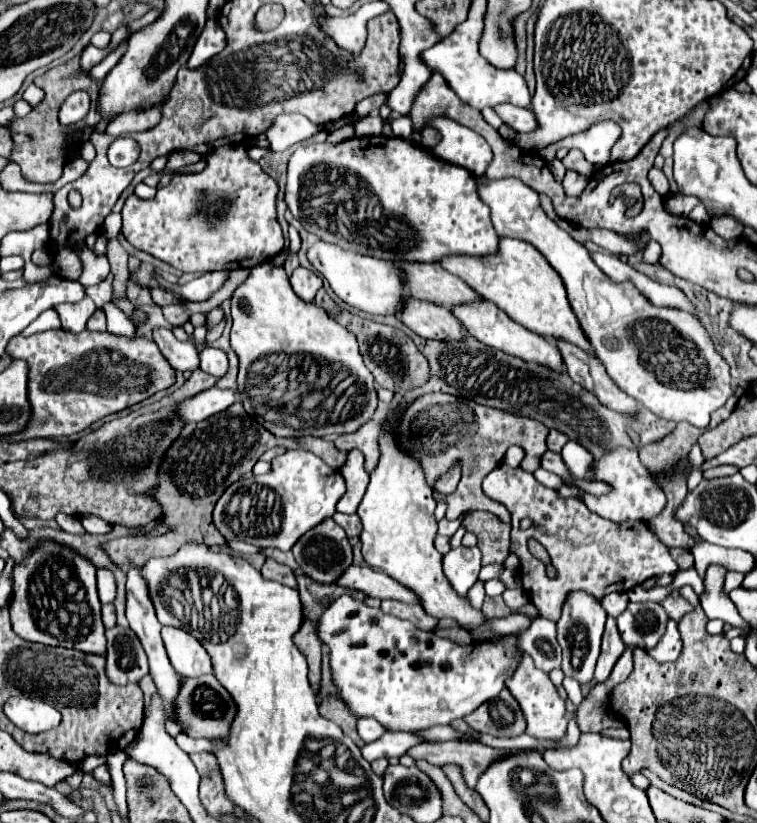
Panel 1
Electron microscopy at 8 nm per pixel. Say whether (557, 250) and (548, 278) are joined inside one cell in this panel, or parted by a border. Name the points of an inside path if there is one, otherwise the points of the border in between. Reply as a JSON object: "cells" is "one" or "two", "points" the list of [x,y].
{"cells":"two","points":[[505,237],[527,241],[544,255],[548,263],[552,265],[556,273],[562,278],[570,307],[578,318],[578,323],[580,323]]}

